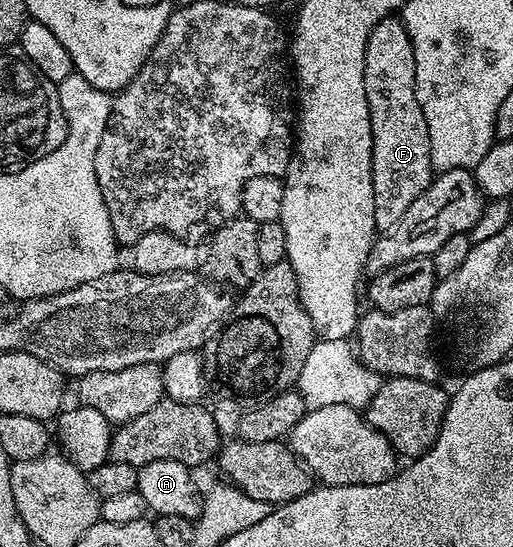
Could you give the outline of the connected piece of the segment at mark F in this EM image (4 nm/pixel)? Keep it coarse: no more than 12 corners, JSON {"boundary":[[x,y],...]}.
{"boundary":[[399,17],[366,44],[374,220],[406,216],[434,177]]}

